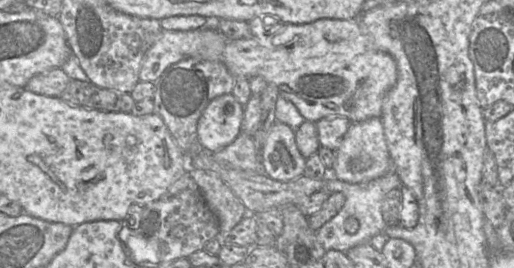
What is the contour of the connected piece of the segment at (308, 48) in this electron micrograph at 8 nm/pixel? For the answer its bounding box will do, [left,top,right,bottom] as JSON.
[139,18,397,123]

